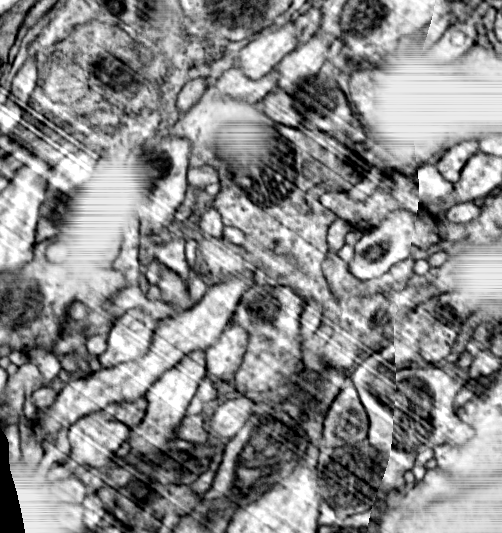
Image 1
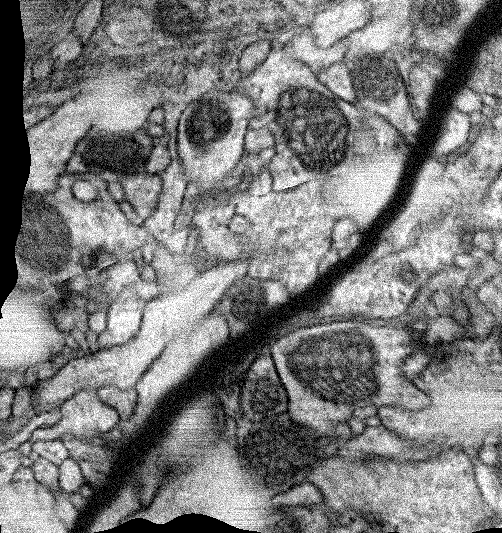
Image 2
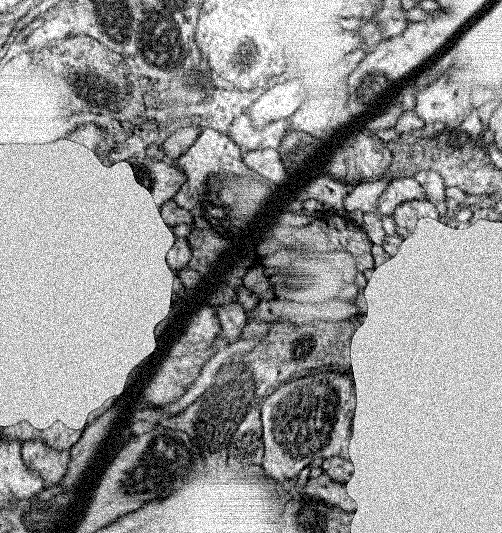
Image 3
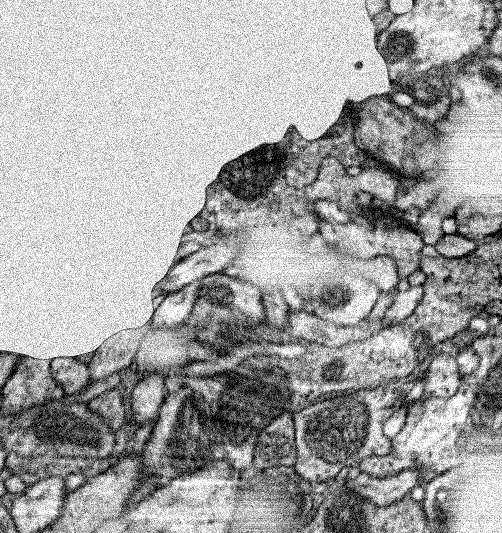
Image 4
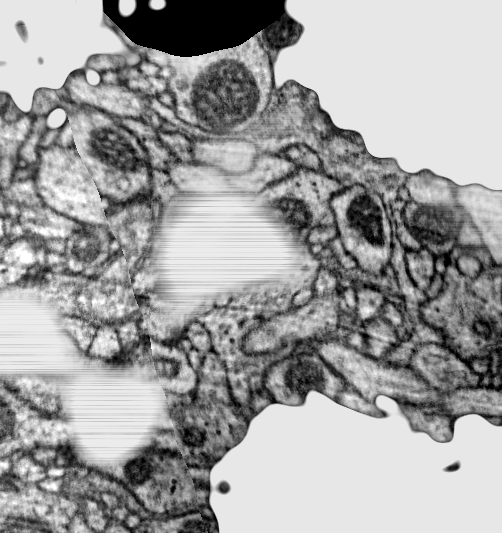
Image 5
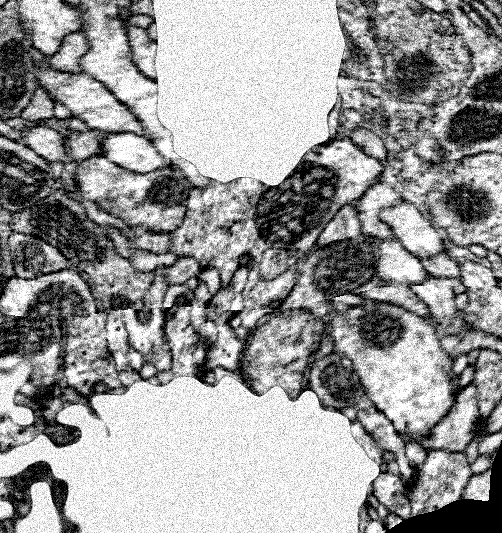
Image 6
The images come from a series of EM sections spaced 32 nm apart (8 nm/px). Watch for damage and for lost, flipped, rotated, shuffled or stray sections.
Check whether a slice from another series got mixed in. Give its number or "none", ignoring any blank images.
none

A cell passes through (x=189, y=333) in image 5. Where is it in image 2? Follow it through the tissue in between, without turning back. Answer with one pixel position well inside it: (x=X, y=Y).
(x=342, y=229)

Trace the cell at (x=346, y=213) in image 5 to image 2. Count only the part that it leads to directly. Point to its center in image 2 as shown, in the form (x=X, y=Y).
(x=210, y=133)

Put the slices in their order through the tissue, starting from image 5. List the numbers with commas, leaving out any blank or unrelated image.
5, 1, 2, 6, 3, 4

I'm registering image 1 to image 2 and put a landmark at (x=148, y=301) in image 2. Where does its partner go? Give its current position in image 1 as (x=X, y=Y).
(x=157, y=320)

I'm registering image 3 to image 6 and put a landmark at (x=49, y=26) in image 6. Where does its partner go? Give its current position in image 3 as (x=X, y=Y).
(x=9, y=480)

